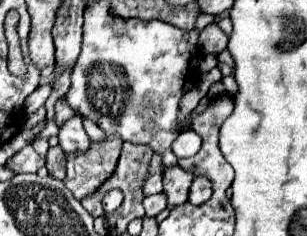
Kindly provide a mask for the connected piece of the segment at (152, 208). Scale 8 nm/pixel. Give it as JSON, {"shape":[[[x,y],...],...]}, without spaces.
{"shape":[[[164,193],[144,197],[142,205],[144,205],[144,209],[146,209],[146,217],[156,217],[162,209],[166,209],[166,199],[164,199]]]}

